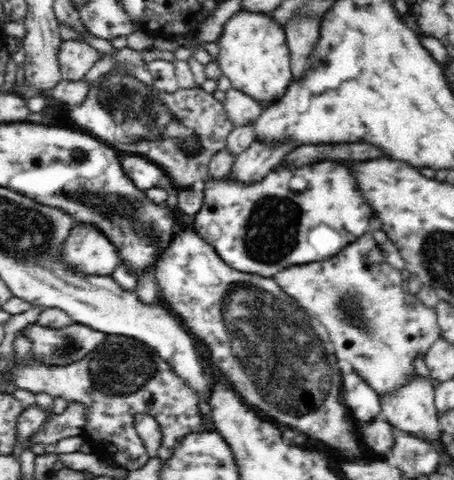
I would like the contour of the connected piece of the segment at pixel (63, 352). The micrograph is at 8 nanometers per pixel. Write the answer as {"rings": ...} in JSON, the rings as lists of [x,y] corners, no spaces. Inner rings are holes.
{"rings":[[[35,323],[19,333],[30,338],[34,357],[47,366],[64,366],[65,363],[80,361],[93,353],[108,337],[101,331],[78,324],[50,329]]]}

